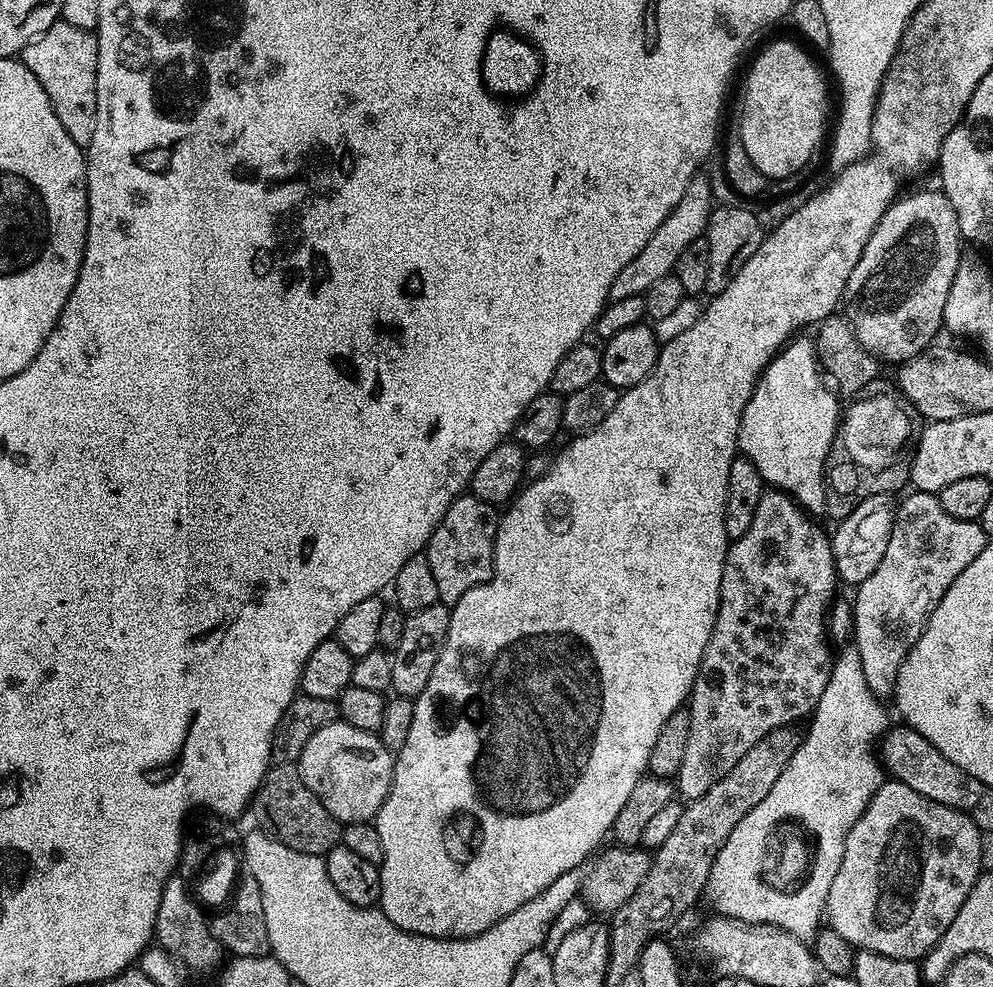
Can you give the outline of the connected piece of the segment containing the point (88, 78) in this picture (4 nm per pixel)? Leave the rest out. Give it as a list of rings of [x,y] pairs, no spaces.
[[[61,18],[24,48],[22,59],[34,78],[42,82],[42,90],[46,90],[54,106],[58,122],[66,126],[66,134],[81,146],[94,142],[94,126],[98,126],[98,42],[95,31],[72,26]]]

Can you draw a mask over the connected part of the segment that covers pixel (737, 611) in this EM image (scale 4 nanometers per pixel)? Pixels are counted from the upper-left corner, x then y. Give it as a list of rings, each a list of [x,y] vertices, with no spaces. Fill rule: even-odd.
[[[768,490],[764,493],[760,509],[748,533],[745,536],[735,537],[731,541],[728,549],[728,567],[724,570],[724,590],[720,602],[720,612],[716,616],[716,631],[712,633],[708,649],[704,651],[704,661],[700,663],[700,674],[690,697],[692,733],[690,734],[690,742],[686,746],[686,758],[678,773],[678,792],[679,795],[681,792],[685,796],[685,801],[691,802],[702,798],[702,794],[706,794],[706,790],[710,790],[719,780],[726,778],[726,774],[730,774],[730,770],[734,770],[734,766],[738,766],[740,759],[759,740],[766,738],[774,730],[795,725],[795,720],[802,719],[804,715],[807,717],[820,703],[822,694],[826,690],[834,667],[834,655],[832,656],[831,648],[833,645],[830,643],[828,623],[833,603],[837,599],[838,571],[833,541],[830,539],[829,533],[827,536],[812,520],[815,519],[805,512],[791,496],[779,490]]]

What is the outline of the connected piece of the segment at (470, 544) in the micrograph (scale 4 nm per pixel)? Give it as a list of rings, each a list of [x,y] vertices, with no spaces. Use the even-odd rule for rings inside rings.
[[[471,494],[457,496],[448,507],[442,522],[428,539],[426,555],[434,576],[438,578],[440,599],[455,606],[470,590],[492,579],[496,567],[496,535],[500,533],[501,513],[495,503],[480,500]]]

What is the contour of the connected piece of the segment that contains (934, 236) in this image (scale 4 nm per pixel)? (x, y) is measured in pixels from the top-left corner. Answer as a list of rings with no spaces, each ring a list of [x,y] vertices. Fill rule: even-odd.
[[[935,191],[916,192],[913,196],[904,194],[890,205],[848,279],[846,315],[857,332],[857,338],[884,360],[913,360],[918,353],[926,351],[937,339],[935,336],[942,332],[946,300],[962,259],[962,237],[956,212],[943,191]]]

